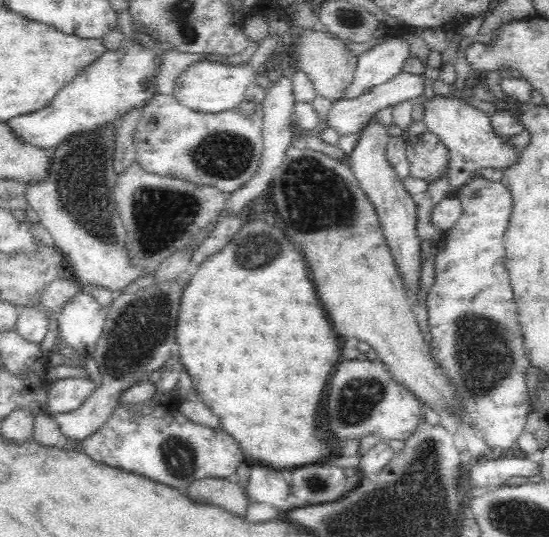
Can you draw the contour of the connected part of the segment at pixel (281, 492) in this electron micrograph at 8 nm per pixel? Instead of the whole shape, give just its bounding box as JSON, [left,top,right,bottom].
[245,463,293,514]

